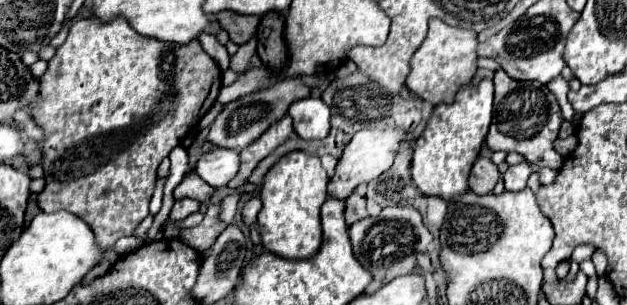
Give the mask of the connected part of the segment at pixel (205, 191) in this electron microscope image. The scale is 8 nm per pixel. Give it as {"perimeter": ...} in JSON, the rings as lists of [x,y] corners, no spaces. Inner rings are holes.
{"perimeter":[[[188,173],[184,177],[184,181],[174,189],[176,199],[182,197],[190,197],[190,199],[198,199],[198,201],[208,201],[210,195],[214,193],[214,187],[210,187],[206,181],[202,181],[196,173]]]}

